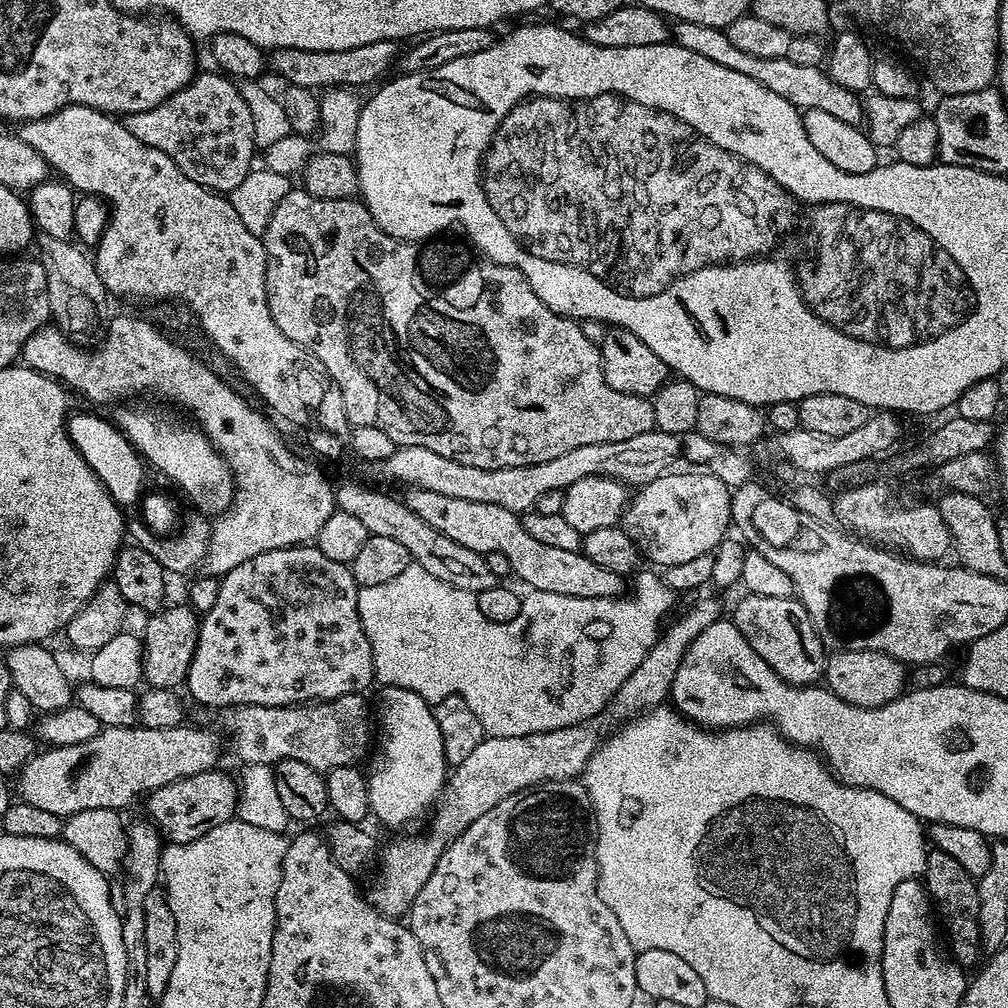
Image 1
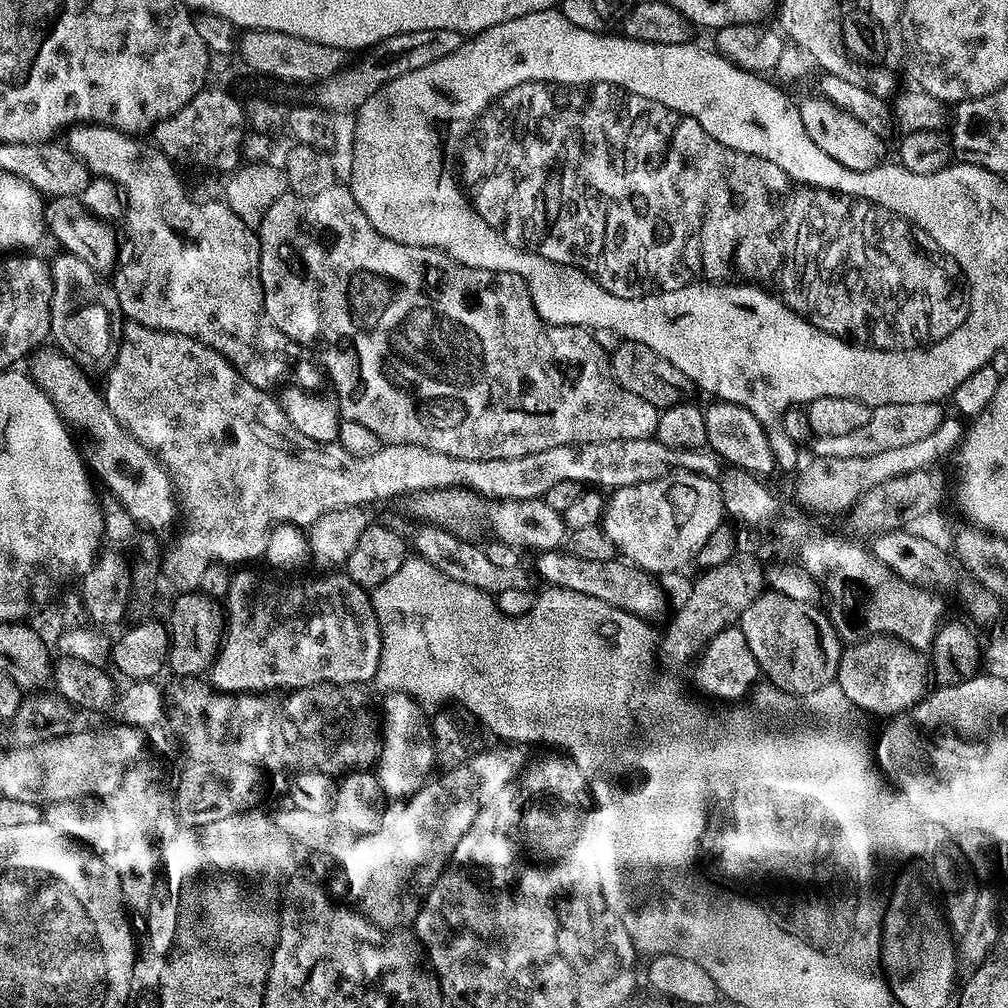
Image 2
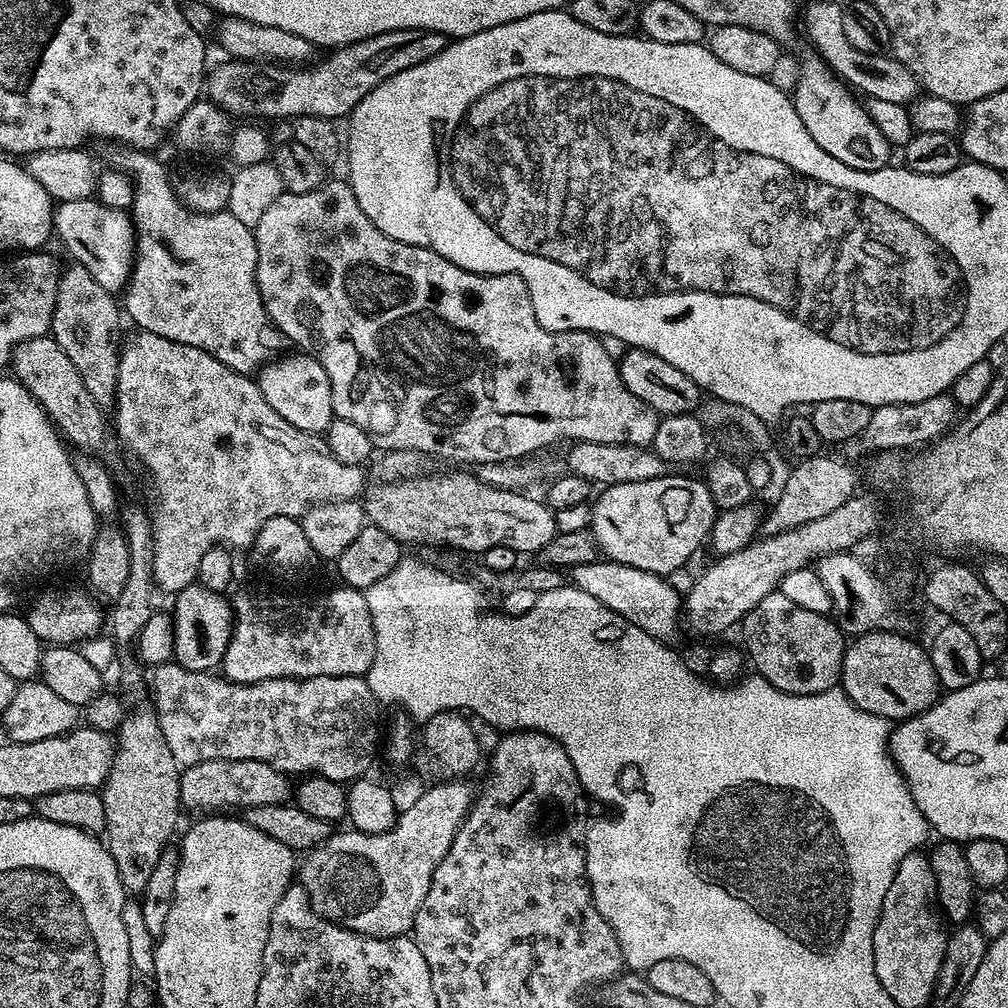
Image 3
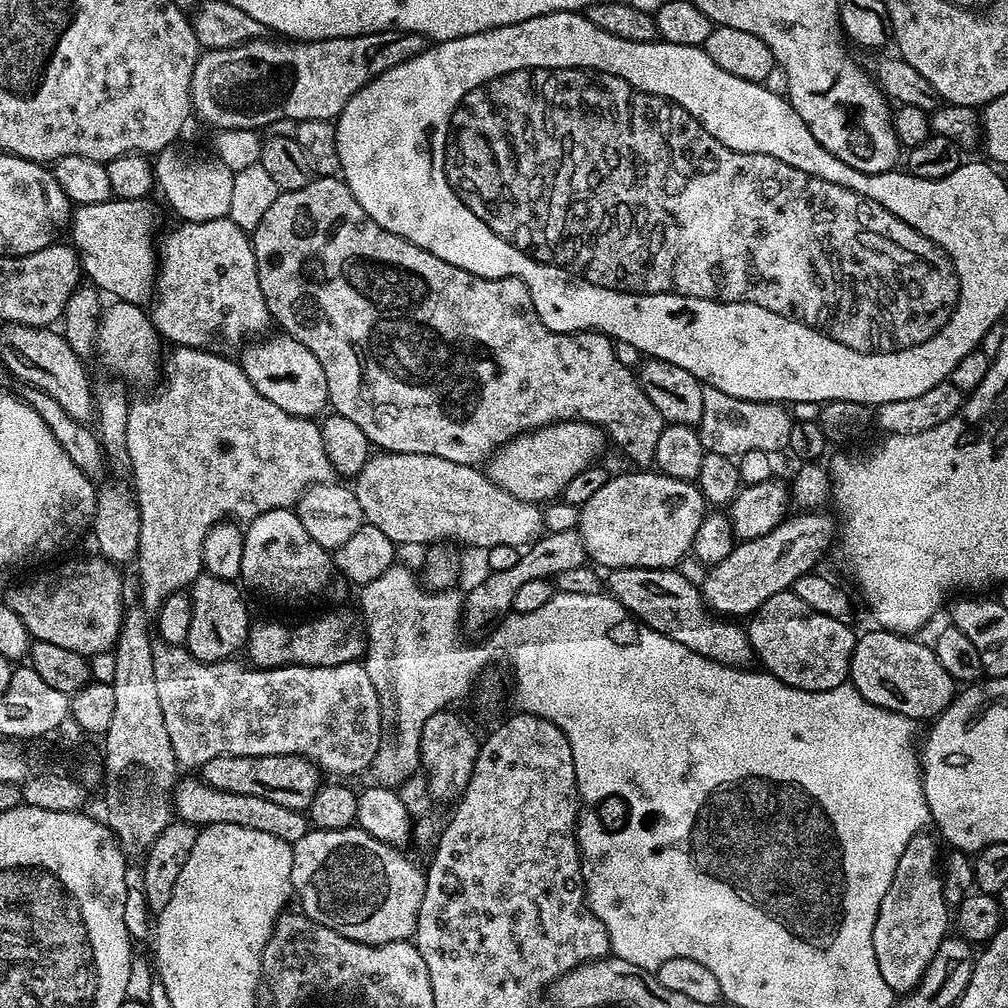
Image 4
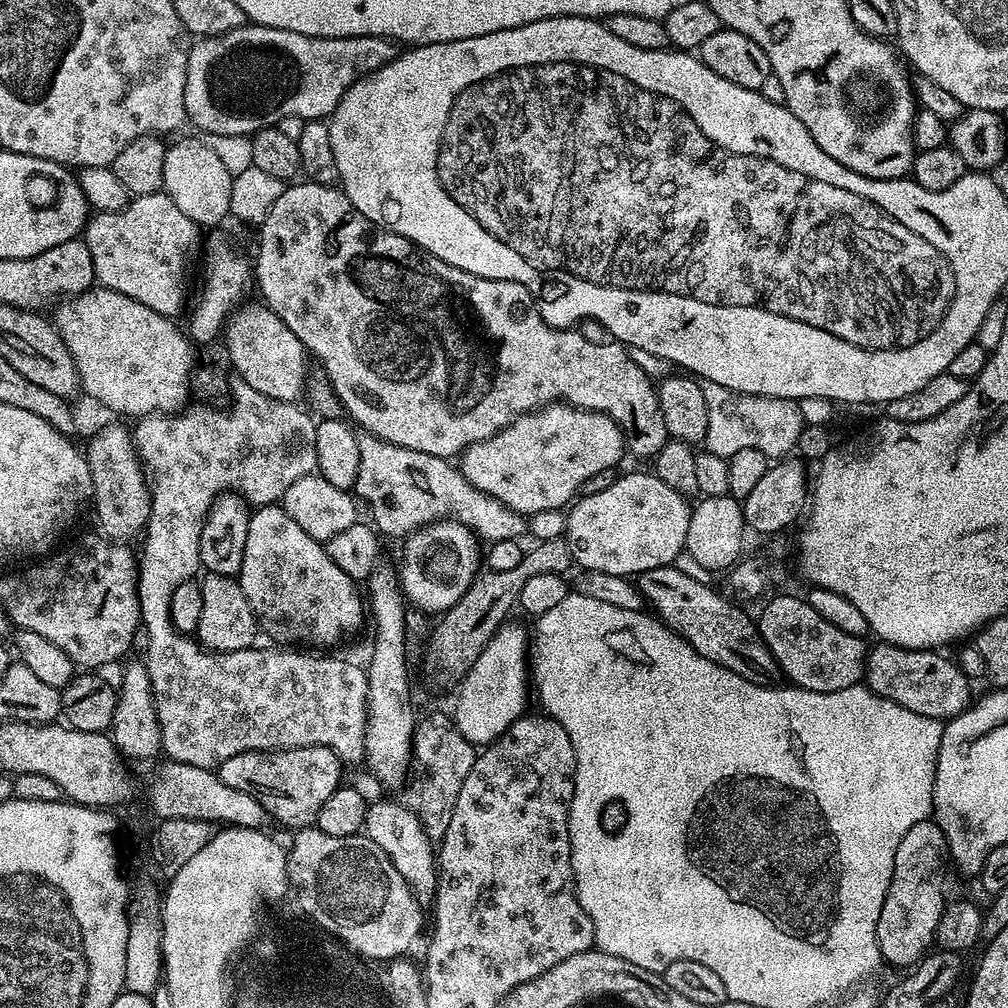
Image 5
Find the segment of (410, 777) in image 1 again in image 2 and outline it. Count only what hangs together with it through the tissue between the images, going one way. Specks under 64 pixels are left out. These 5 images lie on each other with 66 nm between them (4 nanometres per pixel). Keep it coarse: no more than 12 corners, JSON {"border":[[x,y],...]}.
{"border":[[401,692],[383,698],[385,797],[415,795],[437,767],[425,709]]}

